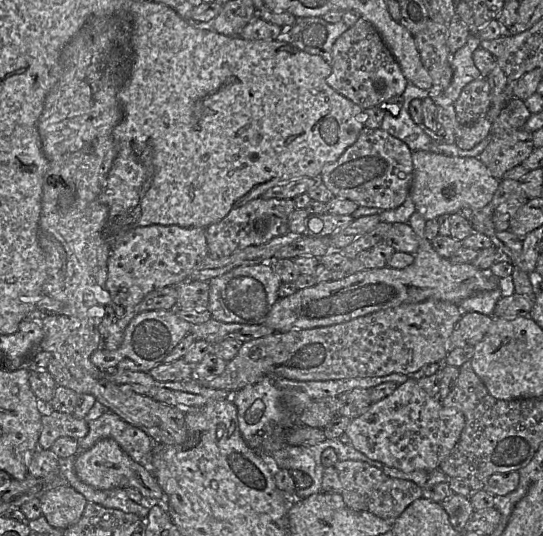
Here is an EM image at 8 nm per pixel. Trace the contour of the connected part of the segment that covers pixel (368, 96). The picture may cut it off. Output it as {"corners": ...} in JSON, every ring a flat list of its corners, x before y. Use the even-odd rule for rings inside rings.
{"corners":[[362,17,334,42,331,66,332,72,326,78,327,84,363,109,378,106,391,97,401,96,407,86,398,62,379,32]]}

